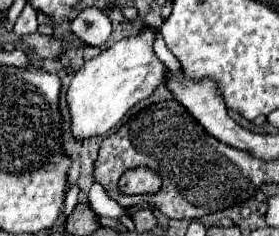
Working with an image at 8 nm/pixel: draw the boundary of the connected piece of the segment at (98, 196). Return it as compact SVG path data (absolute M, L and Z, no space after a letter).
M93 183L91 191L89 191L89 203L91 203L91 209L99 215L99 217L113 217L113 219L121 219L121 217L133 217L137 211L143 211L143 209L149 209L149 211L155 211L155 205L151 203L137 203L130 208L123 208L117 201L109 199L103 185L101 183Z

